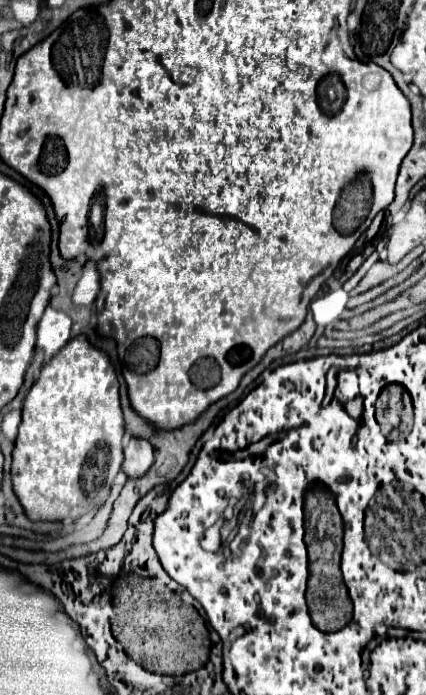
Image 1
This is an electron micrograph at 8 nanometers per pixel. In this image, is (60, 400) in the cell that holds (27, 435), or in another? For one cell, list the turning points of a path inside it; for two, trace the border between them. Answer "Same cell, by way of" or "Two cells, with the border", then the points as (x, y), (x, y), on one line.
Same cell, by way of (48, 417)

